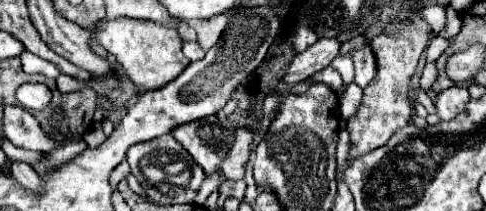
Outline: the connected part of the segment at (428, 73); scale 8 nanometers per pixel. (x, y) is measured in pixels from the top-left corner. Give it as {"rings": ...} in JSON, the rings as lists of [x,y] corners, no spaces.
{"rings":[[[429,62],[423,70],[423,76],[421,76],[421,88],[429,90],[431,84],[435,82],[435,78],[437,78],[437,66],[435,66],[435,62]]]}

